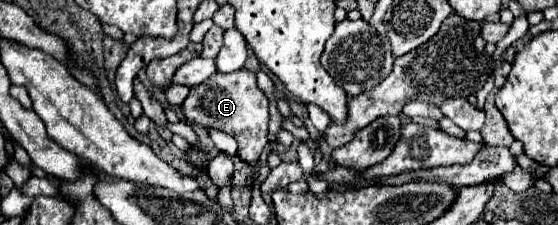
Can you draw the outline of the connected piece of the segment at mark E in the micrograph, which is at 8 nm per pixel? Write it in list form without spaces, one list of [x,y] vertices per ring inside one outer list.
[[[248,69],[234,73],[214,73],[204,83],[190,89],[190,95],[182,103],[182,113],[190,125],[204,129],[218,129],[232,135],[238,141],[236,157],[244,163],[256,163],[262,149],[268,145],[268,97],[256,85],[256,75]]]

